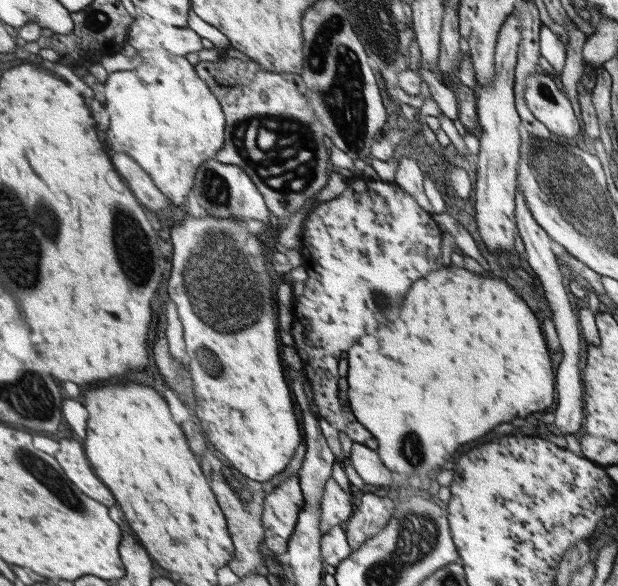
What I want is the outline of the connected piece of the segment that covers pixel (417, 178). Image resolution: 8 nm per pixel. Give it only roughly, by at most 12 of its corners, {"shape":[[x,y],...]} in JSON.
{"shape":[[411,155],[397,165],[395,182],[434,213],[426,196],[426,175]]}

